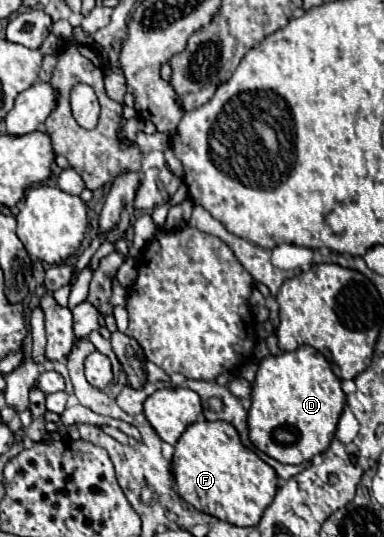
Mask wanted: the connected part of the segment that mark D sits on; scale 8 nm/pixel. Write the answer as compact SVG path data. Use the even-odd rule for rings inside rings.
M312 346L268 356L260 362L252 382L252 406L248 410L250 442L282 464L310 462L330 446L344 406L346 394L340 388L340 380L332 374L328 360Z

